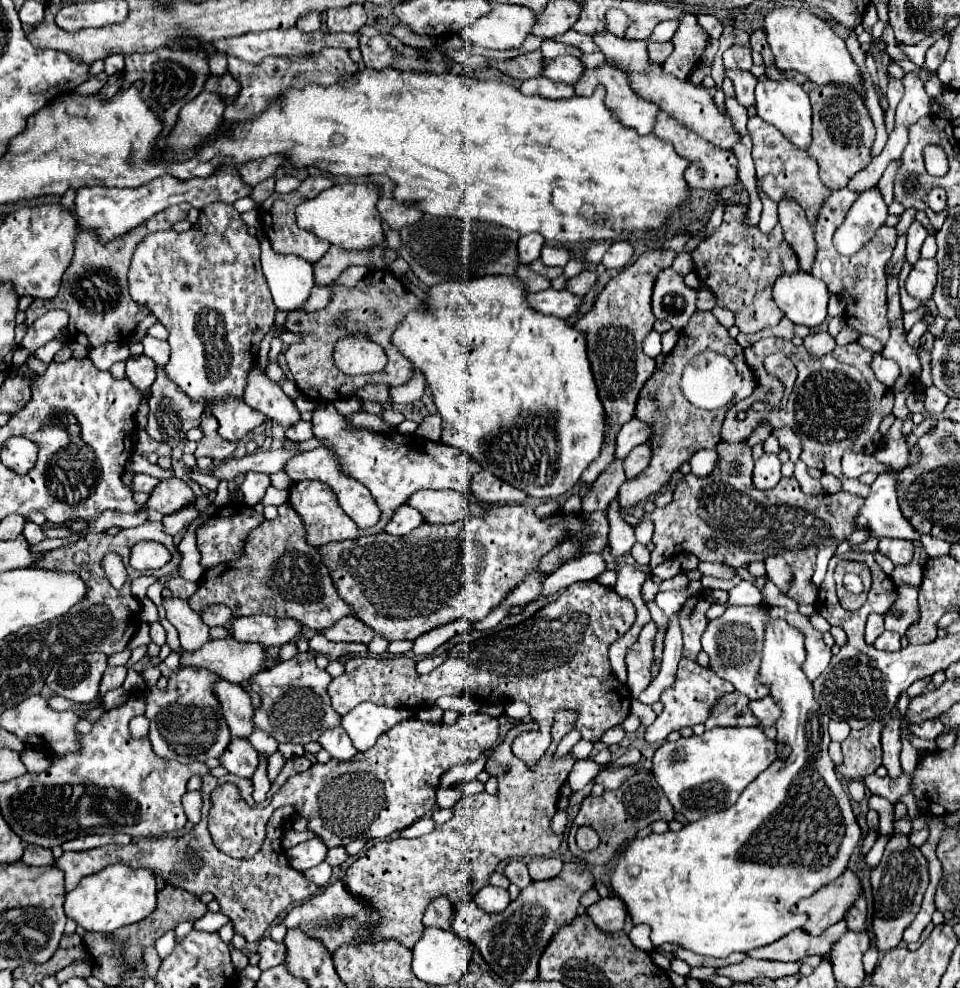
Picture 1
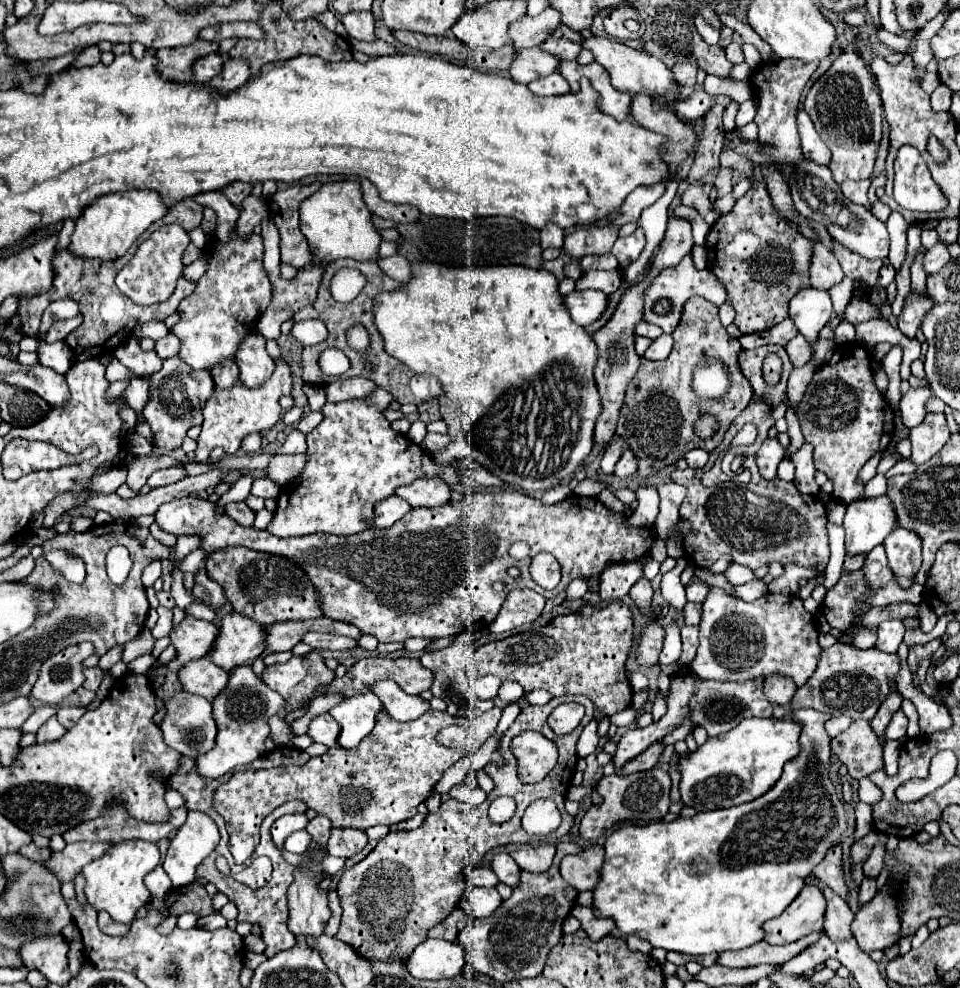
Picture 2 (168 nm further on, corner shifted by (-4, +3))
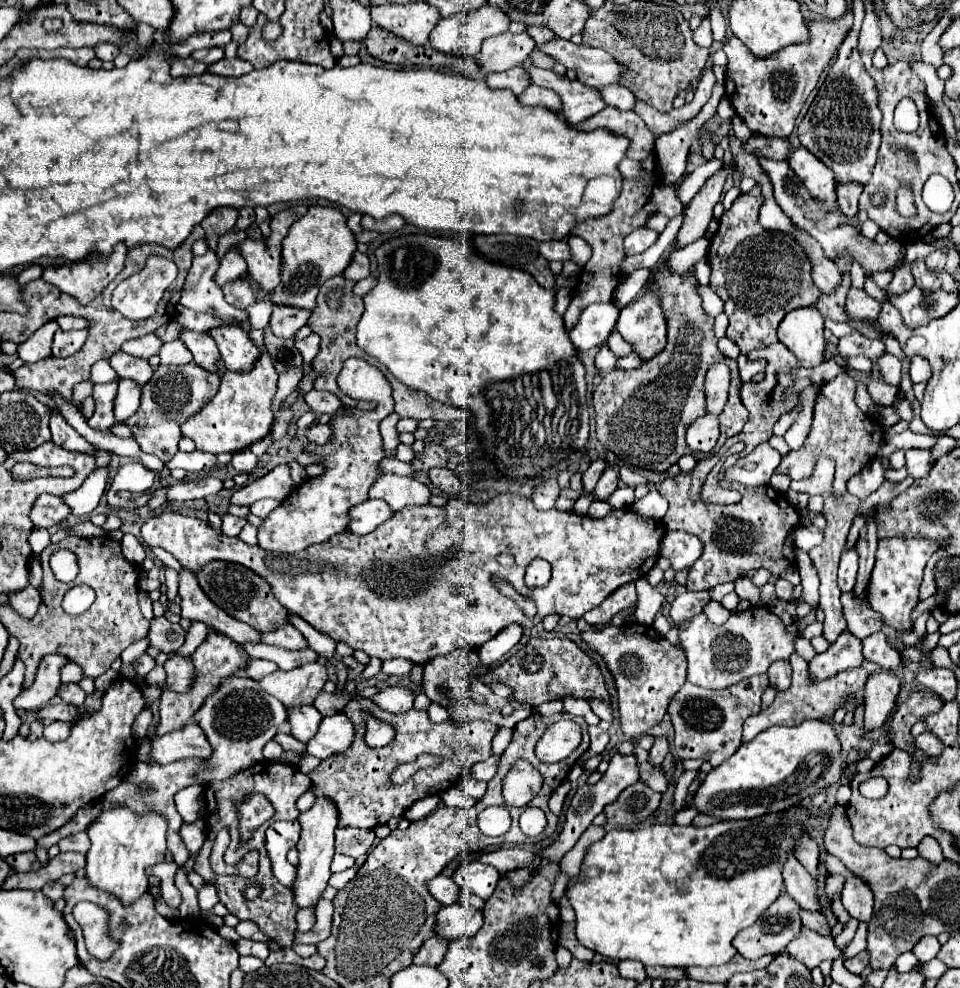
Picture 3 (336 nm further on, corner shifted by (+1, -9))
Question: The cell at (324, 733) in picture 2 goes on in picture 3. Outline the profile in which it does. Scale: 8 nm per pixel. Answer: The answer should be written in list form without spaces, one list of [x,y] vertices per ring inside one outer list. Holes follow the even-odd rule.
[[[303,705],[303,707],[297,707],[297,709],[289,709],[291,735],[301,743],[309,743],[309,739],[313,739],[315,733],[319,731],[321,719],[323,719],[323,715],[313,705]]]

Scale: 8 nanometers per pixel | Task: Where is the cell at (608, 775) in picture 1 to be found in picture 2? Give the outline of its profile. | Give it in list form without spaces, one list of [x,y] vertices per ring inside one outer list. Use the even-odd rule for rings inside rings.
[[[660,741],[652,743],[644,753],[640,753],[636,759],[632,759],[630,763],[626,763],[624,769],[622,769],[622,773],[630,775],[630,773],[636,773],[636,771],[648,771],[648,769],[652,769],[658,763],[658,757],[662,755],[662,751],[664,751],[664,745]]]

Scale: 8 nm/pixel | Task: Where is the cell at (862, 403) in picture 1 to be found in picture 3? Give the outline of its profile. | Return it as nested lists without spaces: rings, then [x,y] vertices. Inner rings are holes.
[[[837,375],[829,383],[821,387],[821,393],[813,405],[813,425],[801,449],[789,451],[779,465],[779,471],[787,473],[791,479],[807,479],[811,477],[815,463],[819,457],[829,457],[835,461],[835,479],[833,479],[833,495],[841,497],[847,493],[847,481],[857,475],[879,451],[883,441],[881,425],[863,413],[855,403],[857,383],[847,375]],[[877,431],[877,445],[873,445],[873,433]]]

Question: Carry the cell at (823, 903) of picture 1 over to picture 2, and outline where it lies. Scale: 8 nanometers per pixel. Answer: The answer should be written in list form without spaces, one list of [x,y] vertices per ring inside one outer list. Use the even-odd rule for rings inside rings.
[[[806,885],[780,917],[764,923],[764,941],[770,945],[784,945],[804,935],[820,933],[824,929],[824,907],[822,891],[814,885]]]

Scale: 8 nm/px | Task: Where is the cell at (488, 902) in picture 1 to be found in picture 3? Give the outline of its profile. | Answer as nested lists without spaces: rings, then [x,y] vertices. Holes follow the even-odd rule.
[[[453,903],[443,907],[437,919],[437,935],[447,939],[459,939],[459,937],[471,937],[483,927],[483,913],[473,907],[465,907],[461,903]]]

